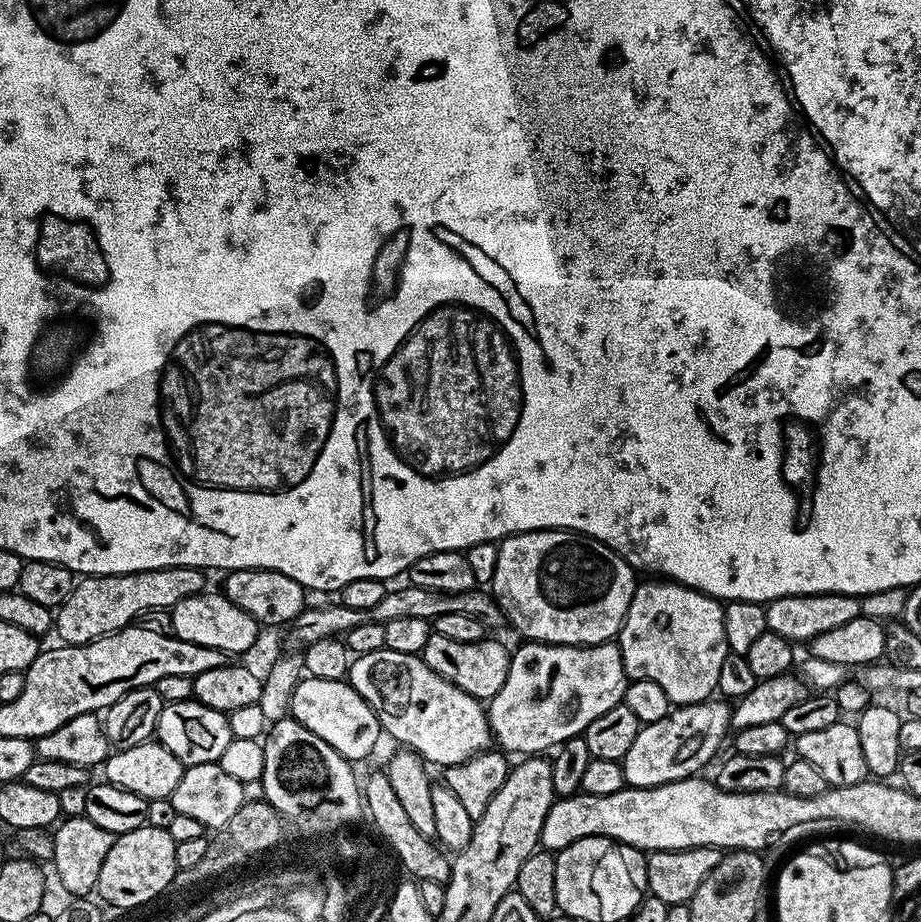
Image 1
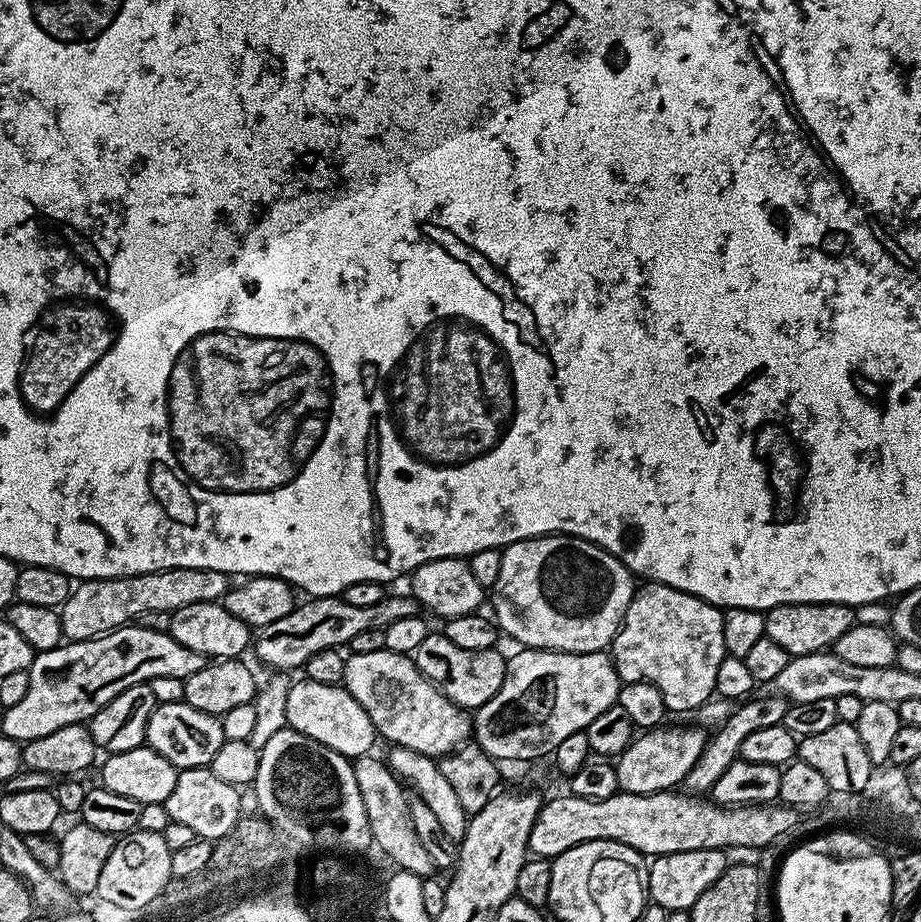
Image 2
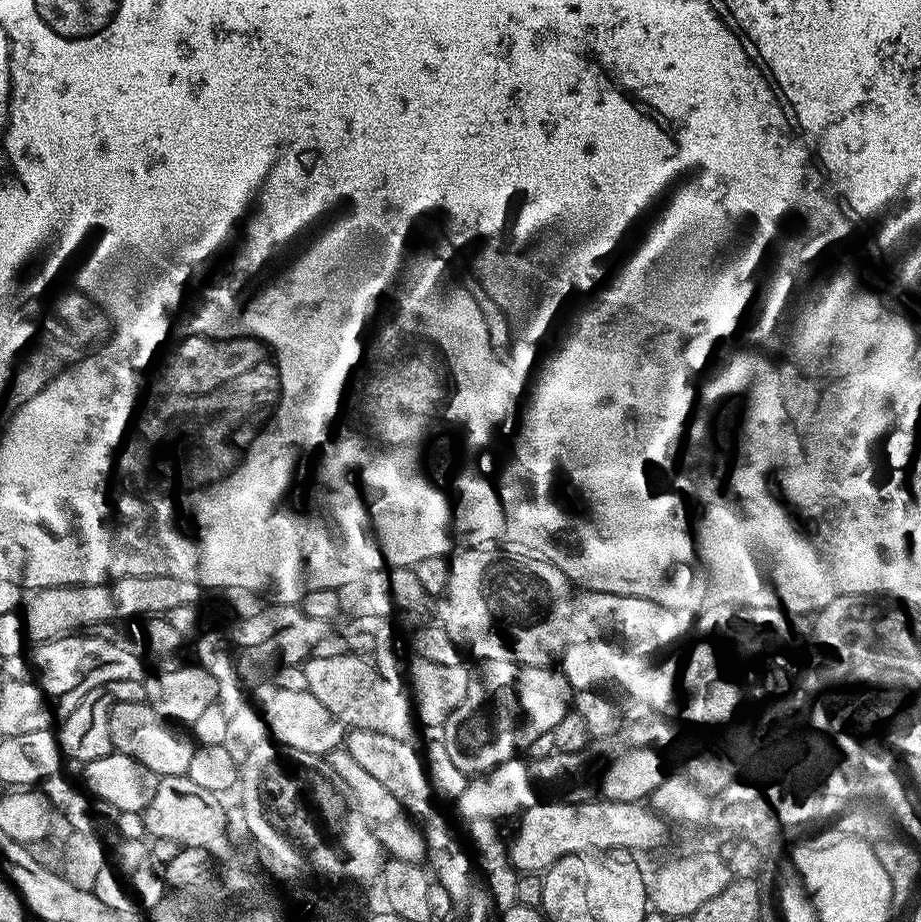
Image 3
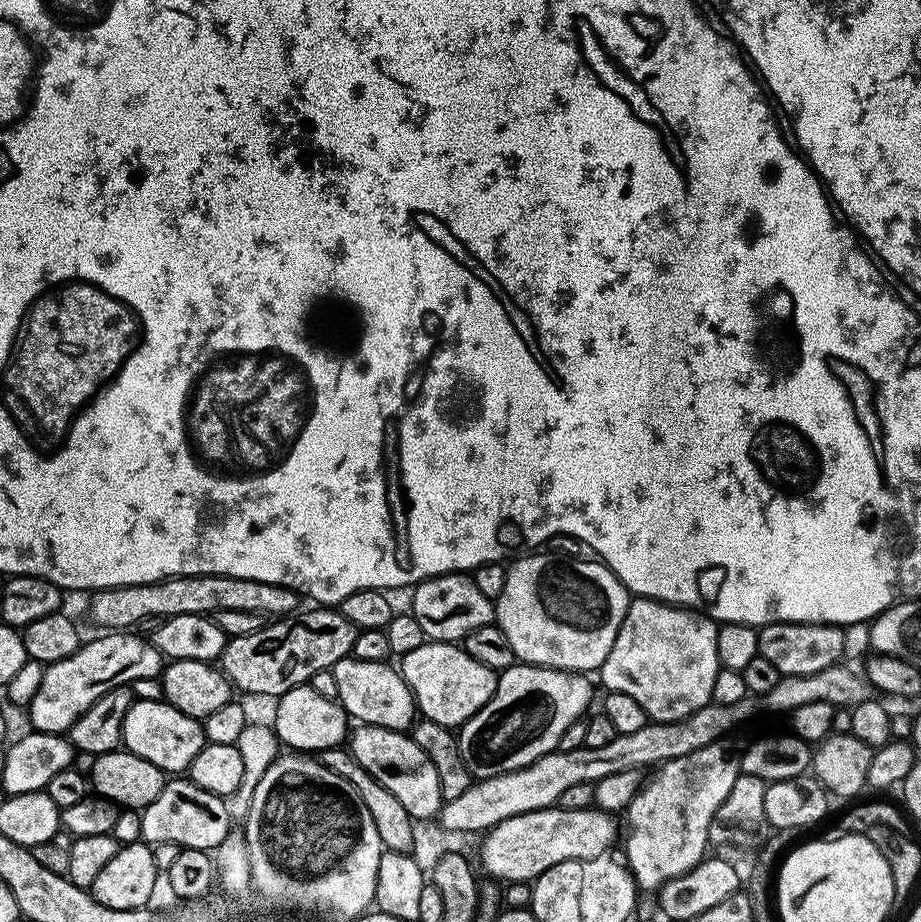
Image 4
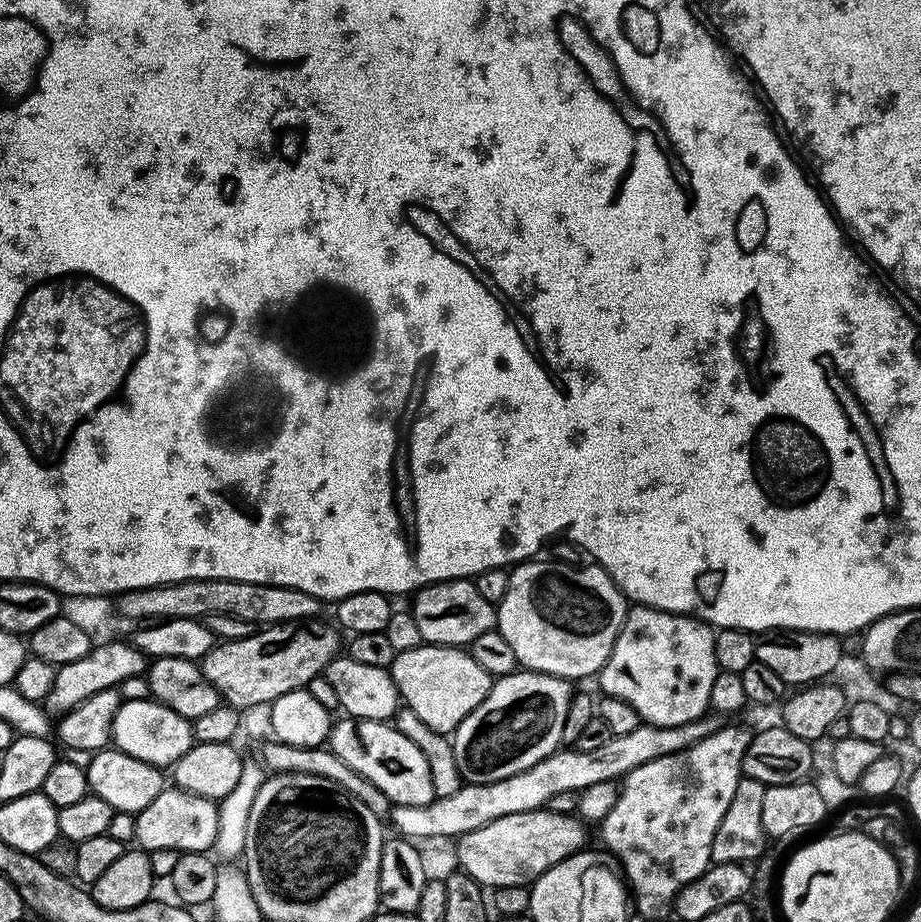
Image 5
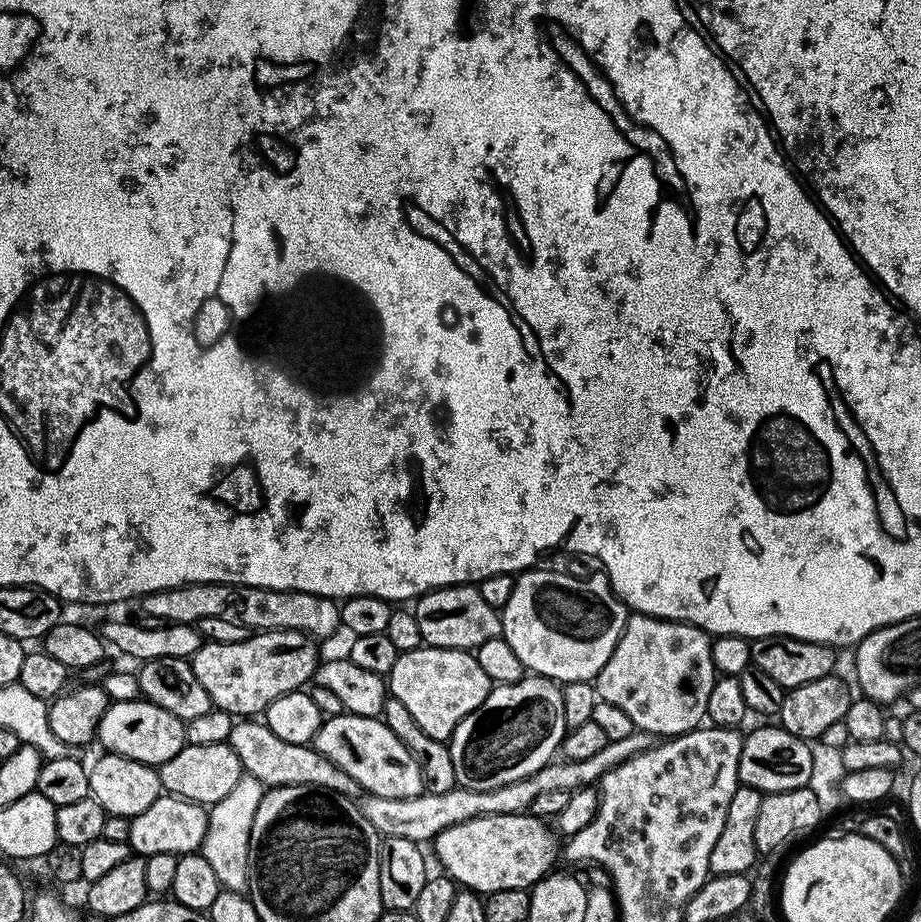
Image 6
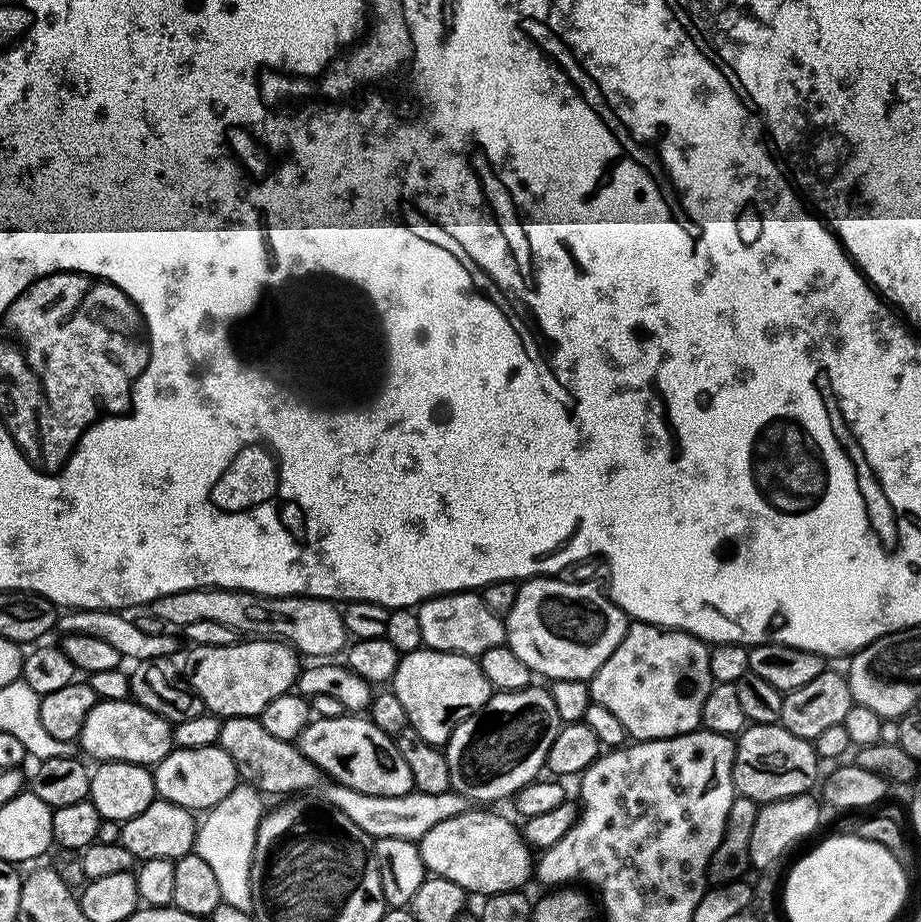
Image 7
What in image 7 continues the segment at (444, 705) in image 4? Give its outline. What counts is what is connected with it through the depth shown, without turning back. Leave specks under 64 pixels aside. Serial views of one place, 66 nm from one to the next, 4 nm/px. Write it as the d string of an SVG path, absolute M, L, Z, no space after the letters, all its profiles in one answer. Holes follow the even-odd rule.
M423 646L401 655L390 690L398 702L402 702L406 718L410 718L414 730L418 730L426 742L437 746L447 745L453 730L466 718L482 710L494 693L492 683L486 674L482 674L479 663L473 657Z

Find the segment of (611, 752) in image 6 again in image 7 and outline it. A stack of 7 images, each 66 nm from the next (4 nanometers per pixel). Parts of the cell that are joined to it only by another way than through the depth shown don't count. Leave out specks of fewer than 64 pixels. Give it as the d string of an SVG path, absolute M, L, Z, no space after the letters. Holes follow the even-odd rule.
M332 782L327 786L328 789L323 789L323 803L346 814L346 818L350 818L354 826L362 826L362 830L366 830L366 834L370 834L376 840L406 838L418 842L424 837L426 830L438 826L438 822L446 822L446 818L454 818L454 814L467 812L470 807L470 801L466 797L451 790L442 794L422 794L413 790L405 796L371 796L347 788L345 784Z

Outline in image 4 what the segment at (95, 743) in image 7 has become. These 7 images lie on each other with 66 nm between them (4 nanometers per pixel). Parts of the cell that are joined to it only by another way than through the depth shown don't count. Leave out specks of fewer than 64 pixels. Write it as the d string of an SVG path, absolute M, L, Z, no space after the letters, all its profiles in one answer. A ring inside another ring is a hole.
M133 699L130 710L126 710L126 718L122 726L122 744L127 751L133 752L138 758L146 758L146 762L154 762L165 774L184 774L194 762L196 755L205 746L204 726L201 721L182 714L173 704L158 700Z

